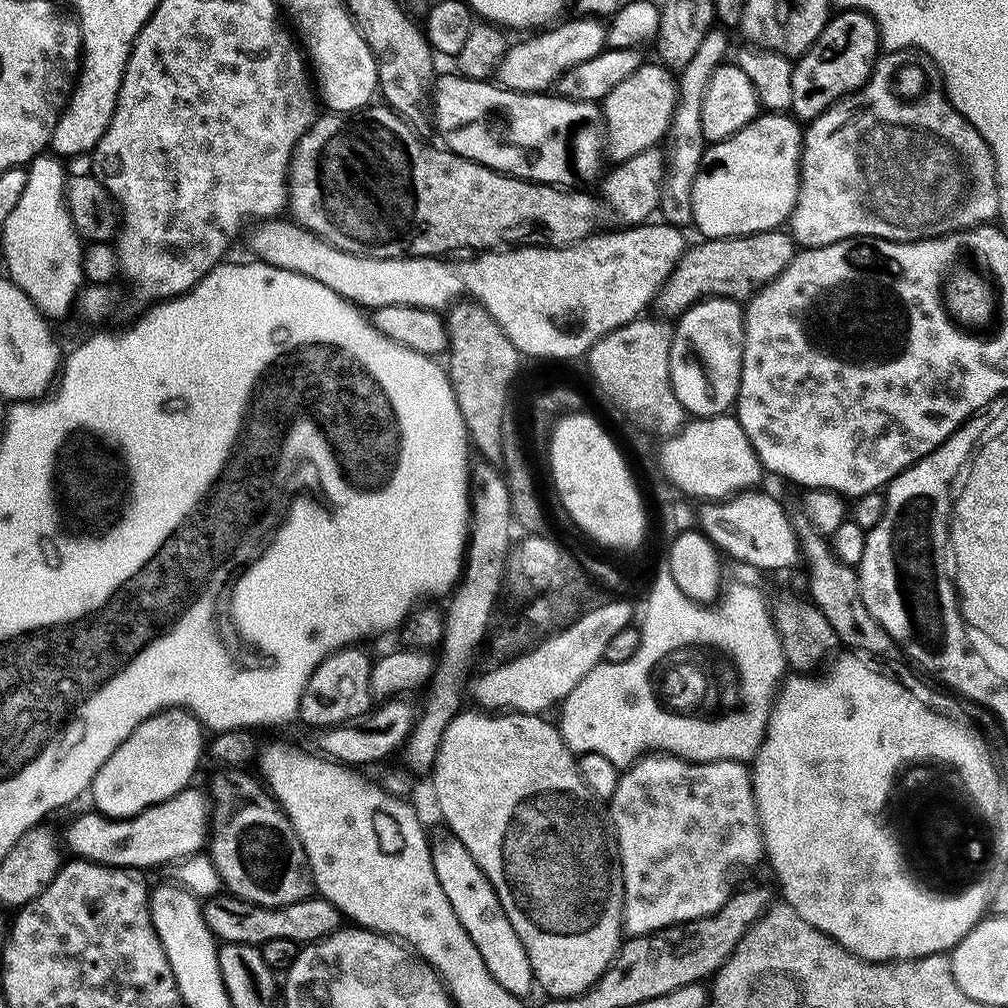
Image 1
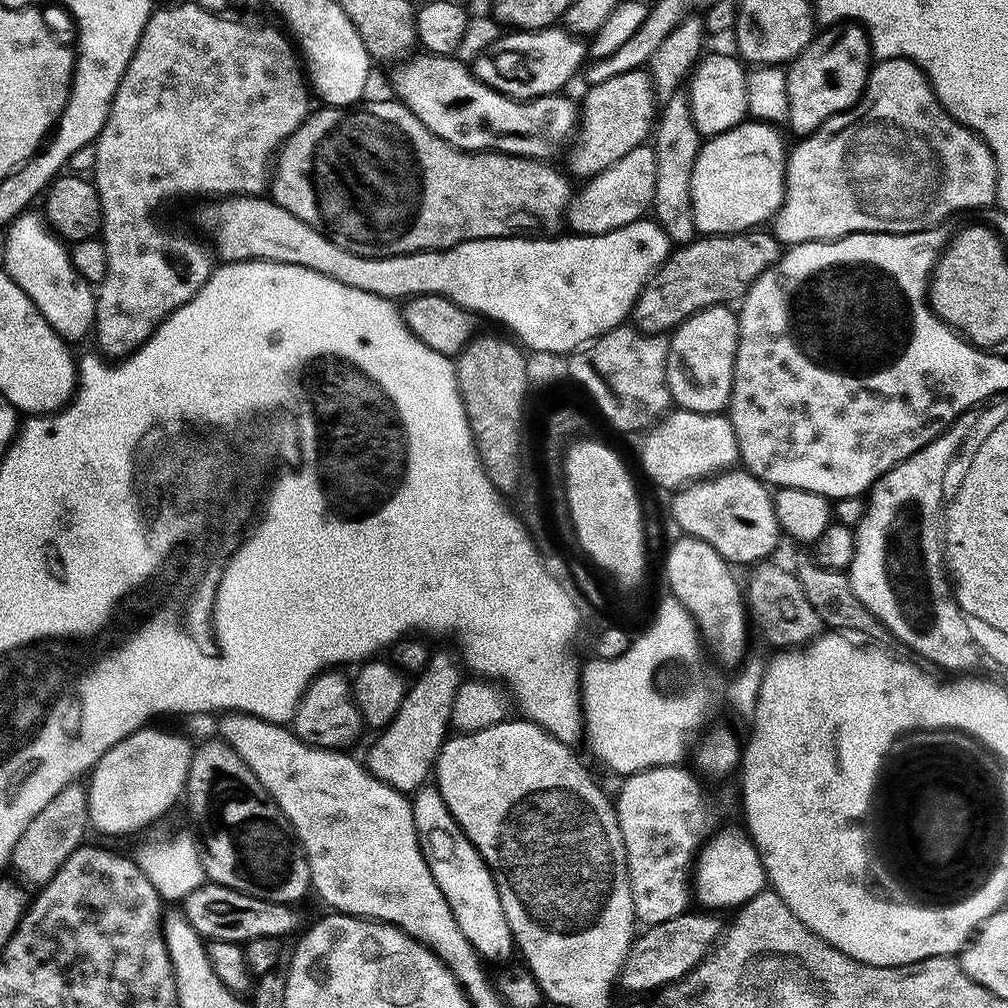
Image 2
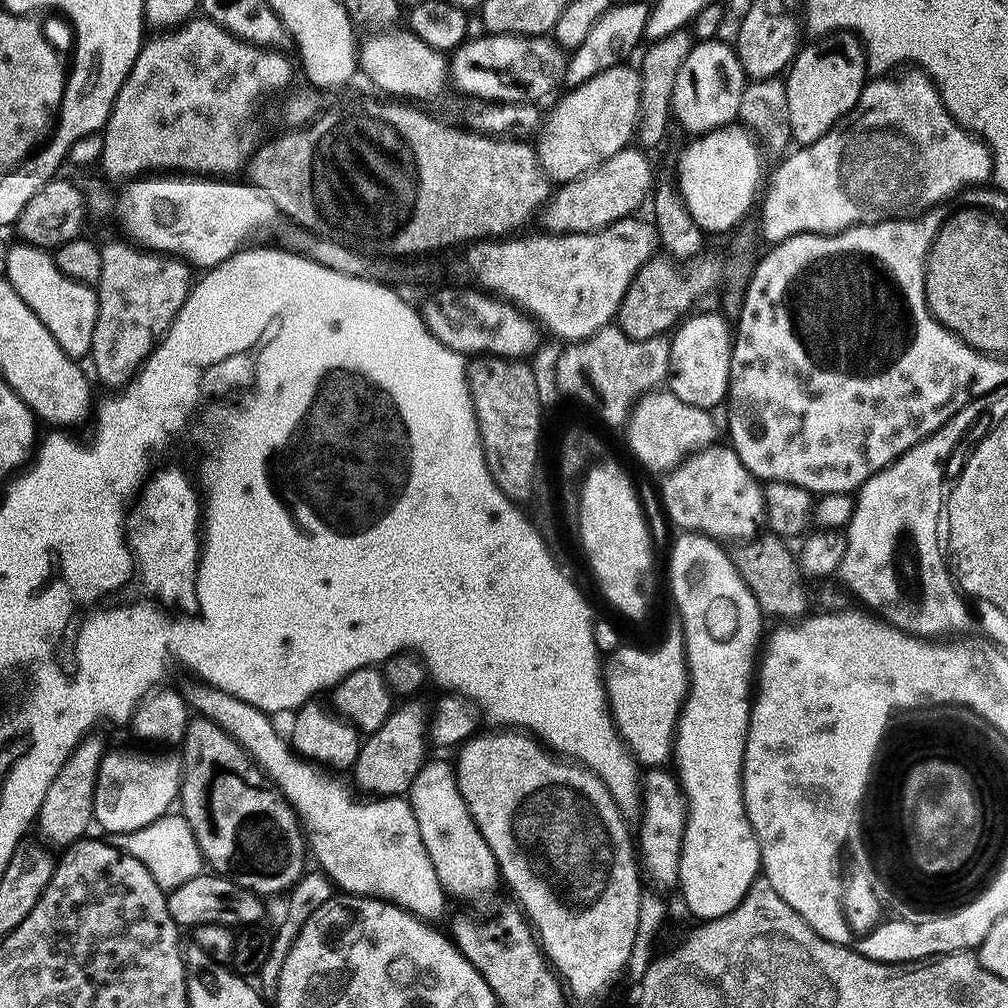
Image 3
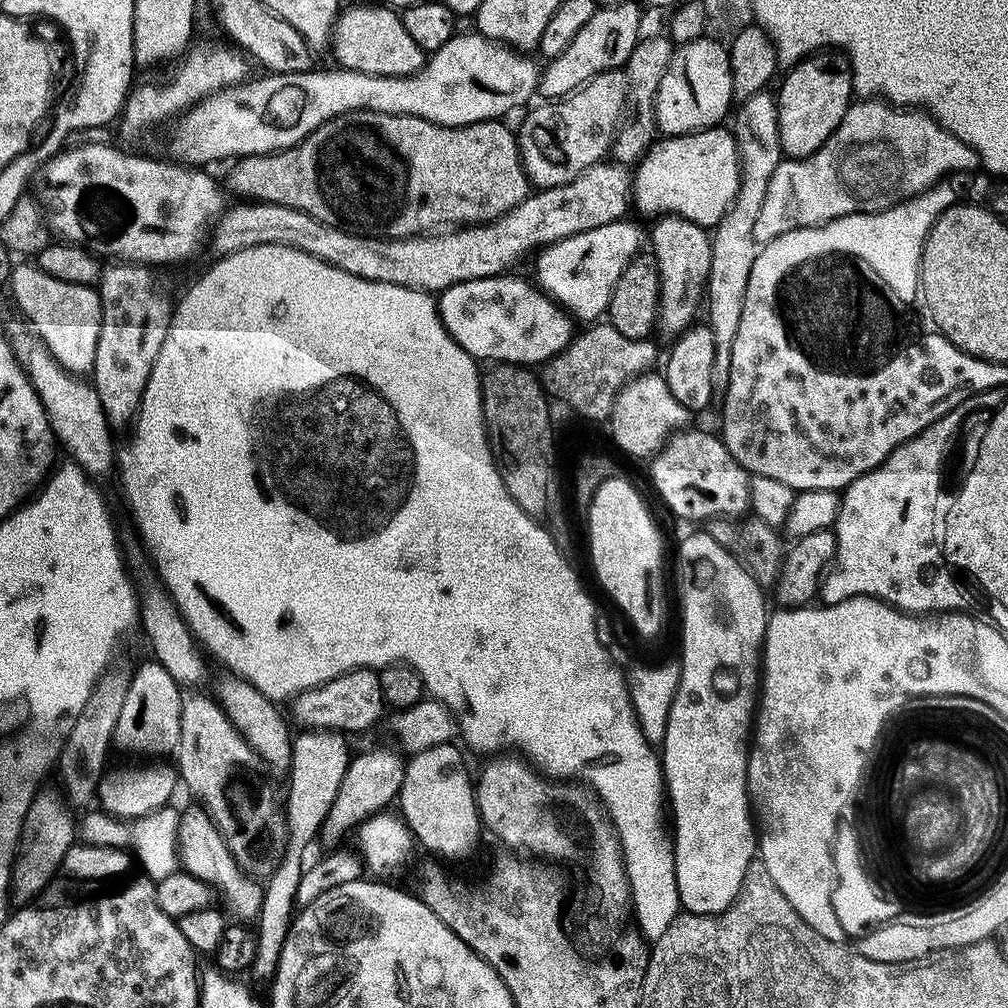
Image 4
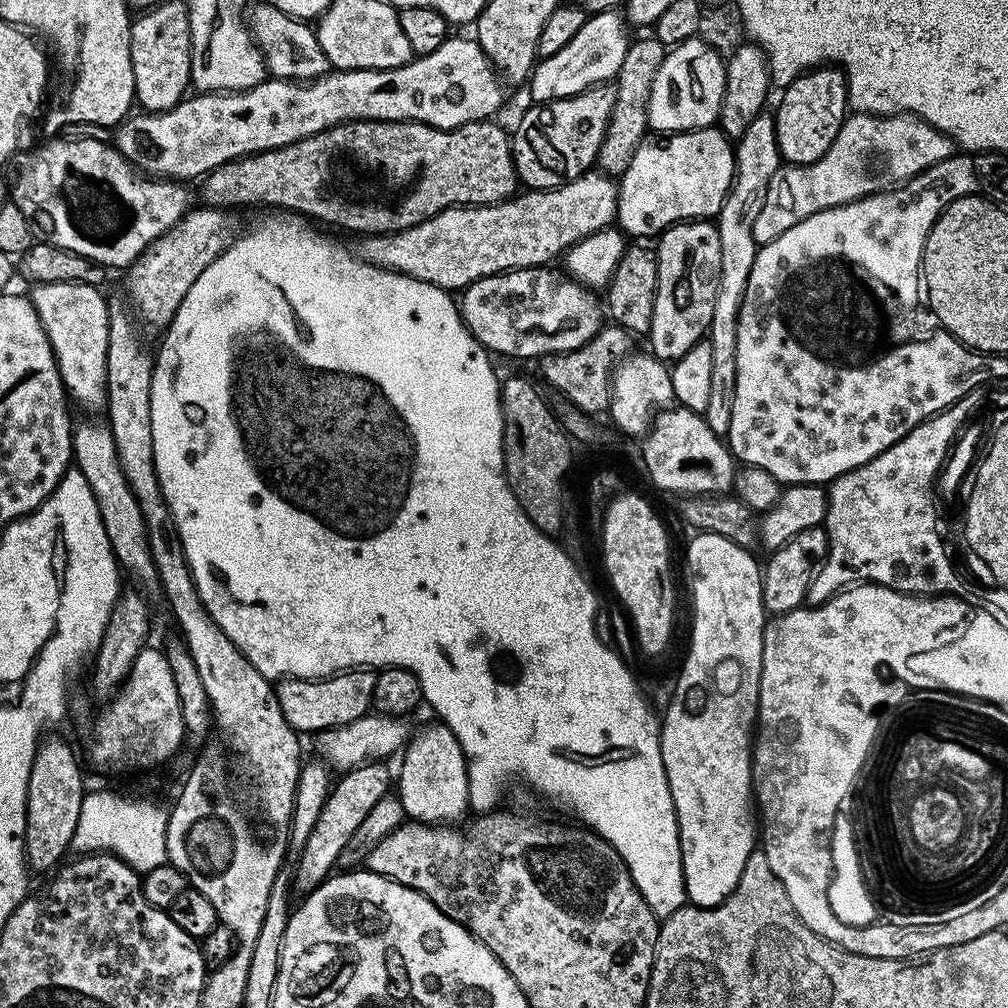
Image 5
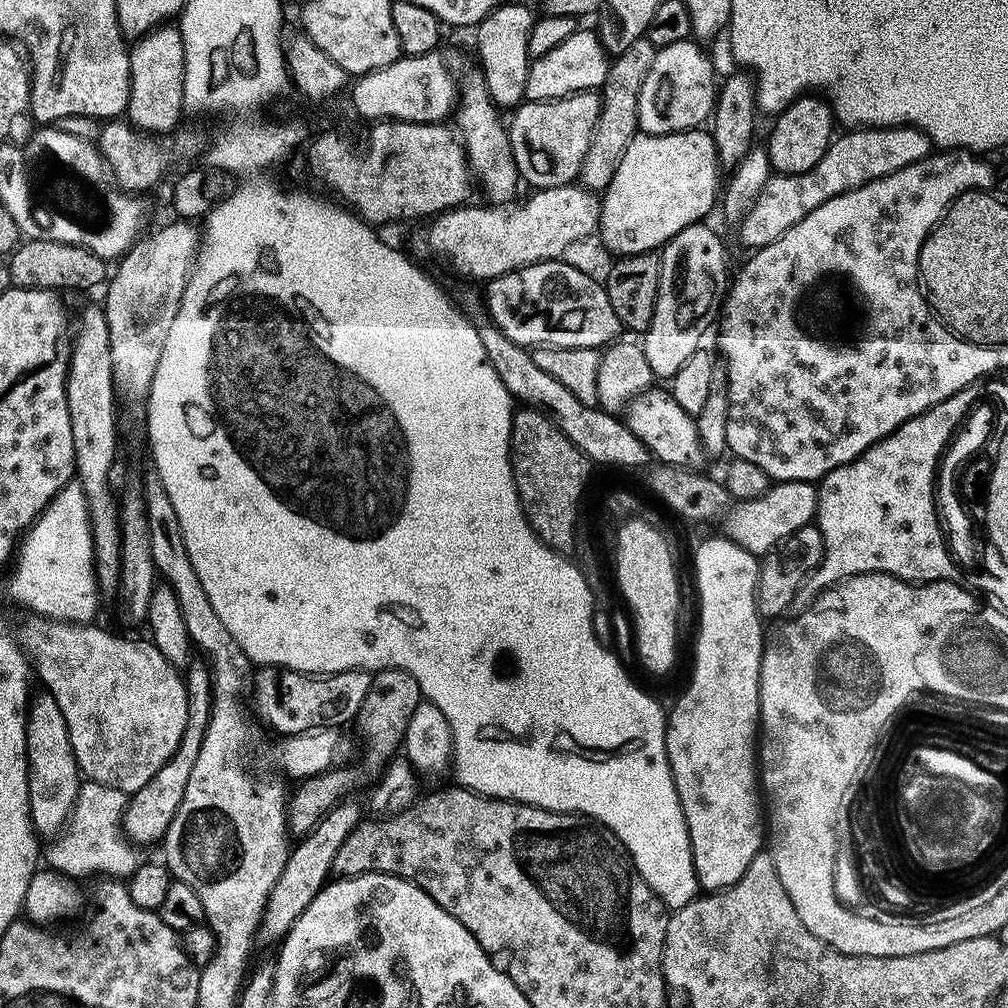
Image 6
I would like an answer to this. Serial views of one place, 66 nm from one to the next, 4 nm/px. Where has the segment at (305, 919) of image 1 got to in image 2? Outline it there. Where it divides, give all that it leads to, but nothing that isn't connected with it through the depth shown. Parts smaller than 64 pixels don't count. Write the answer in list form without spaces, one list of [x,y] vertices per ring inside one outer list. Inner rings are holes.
[[[212,881],[194,889],[182,901],[185,919],[203,938],[209,941],[234,941],[239,944],[246,944],[258,937],[287,937],[286,934],[301,927],[296,910],[293,905],[271,903]]]

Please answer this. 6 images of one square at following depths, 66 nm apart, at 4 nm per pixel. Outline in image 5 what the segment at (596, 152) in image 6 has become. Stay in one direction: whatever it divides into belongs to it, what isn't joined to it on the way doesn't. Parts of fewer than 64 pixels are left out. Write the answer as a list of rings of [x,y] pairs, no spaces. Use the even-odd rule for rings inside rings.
[[[649,38],[649,40],[633,39],[628,45],[628,53],[614,81],[616,101],[612,117],[608,123],[602,146],[596,155],[595,167],[606,176],[613,178],[623,176],[626,166],[630,166],[630,158],[634,158],[637,146],[645,143],[644,132],[649,131],[648,99],[650,98],[650,86],[654,82],[654,74],[658,74],[658,66],[662,66],[665,55],[664,43],[655,38]]]

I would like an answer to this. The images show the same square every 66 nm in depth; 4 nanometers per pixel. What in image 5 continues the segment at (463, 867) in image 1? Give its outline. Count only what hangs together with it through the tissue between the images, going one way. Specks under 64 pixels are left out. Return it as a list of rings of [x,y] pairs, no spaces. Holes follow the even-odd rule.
[[[428,722],[423,725],[420,733],[413,735],[403,749],[404,761],[400,764],[400,807],[405,817],[422,824],[448,826],[453,822],[465,819],[464,811],[469,811],[468,802],[468,758],[464,755],[458,738],[443,722]]]

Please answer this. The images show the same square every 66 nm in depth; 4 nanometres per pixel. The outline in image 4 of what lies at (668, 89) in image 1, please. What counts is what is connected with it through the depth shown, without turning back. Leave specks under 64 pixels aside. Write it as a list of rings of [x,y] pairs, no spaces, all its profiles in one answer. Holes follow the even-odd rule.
[[[623,71],[601,72],[570,96],[544,102],[518,127],[520,160],[537,189],[562,186],[609,155],[628,104],[628,78]]]

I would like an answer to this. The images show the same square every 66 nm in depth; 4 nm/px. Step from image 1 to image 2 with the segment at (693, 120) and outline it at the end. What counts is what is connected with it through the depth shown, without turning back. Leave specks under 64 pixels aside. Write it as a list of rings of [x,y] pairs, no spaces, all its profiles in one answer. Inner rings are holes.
[[[678,90],[668,101],[663,103],[658,114],[658,123],[654,128],[656,189],[651,207],[656,223],[668,235],[669,241],[676,246],[688,244],[698,236],[692,199],[690,198],[690,178],[694,170],[694,162],[700,153],[701,143],[700,131],[692,121],[688,93],[684,90]]]

